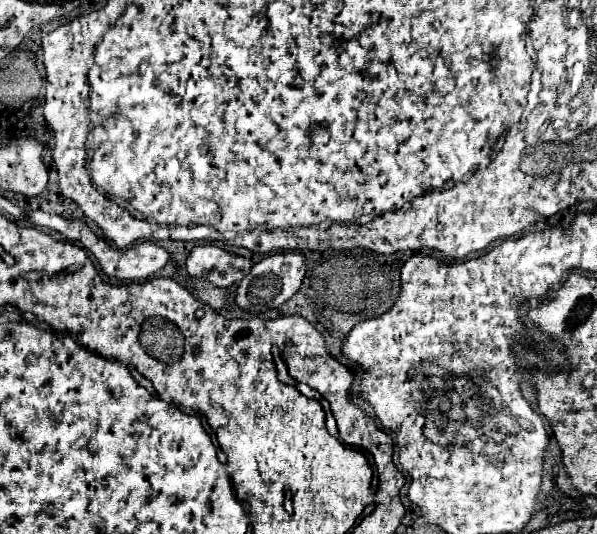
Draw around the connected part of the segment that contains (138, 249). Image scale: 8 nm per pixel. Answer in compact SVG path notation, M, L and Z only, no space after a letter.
M78 222L80 234L76 240L88 248L106 276L118 280L146 280L154 272L162 270L168 262L168 252L152 242L142 242L126 250L118 250L106 240L98 238L84 222Z

